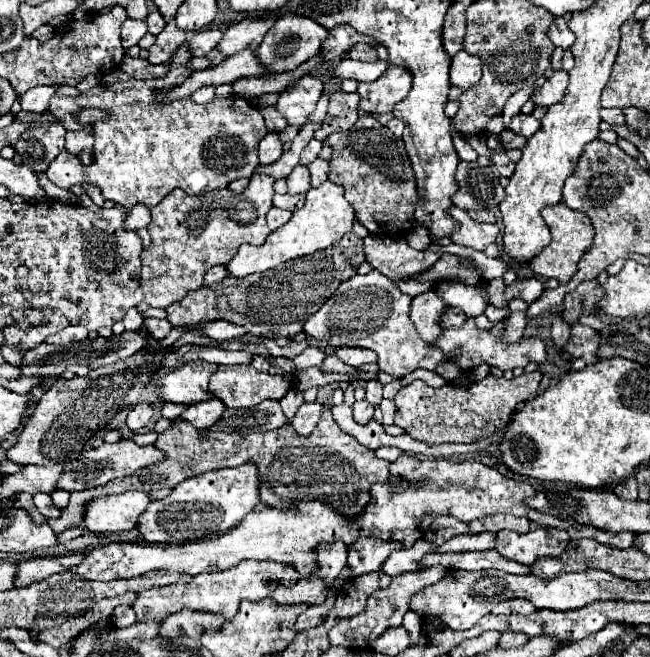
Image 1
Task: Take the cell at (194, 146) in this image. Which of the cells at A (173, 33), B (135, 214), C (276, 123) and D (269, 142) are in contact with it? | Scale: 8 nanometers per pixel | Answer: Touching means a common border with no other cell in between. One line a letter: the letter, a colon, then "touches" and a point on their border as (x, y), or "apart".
A: touches (177, 48)
B: touches (142, 204)
C: touches (263, 119)
D: touches (257, 148)

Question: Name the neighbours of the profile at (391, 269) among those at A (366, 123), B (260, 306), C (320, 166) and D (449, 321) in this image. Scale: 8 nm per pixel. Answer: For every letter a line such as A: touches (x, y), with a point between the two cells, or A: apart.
A: touches (387, 235)
B: touches (363, 250)
C: apart
D: apart

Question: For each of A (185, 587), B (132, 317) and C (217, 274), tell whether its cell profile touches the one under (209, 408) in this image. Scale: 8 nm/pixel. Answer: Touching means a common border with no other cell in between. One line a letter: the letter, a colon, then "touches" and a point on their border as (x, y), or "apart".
A: apart
B: apart
C: apart

